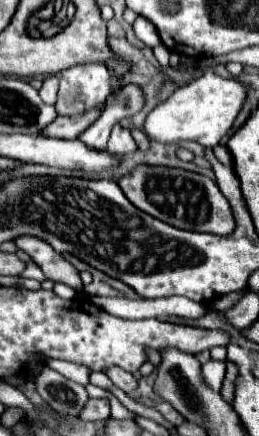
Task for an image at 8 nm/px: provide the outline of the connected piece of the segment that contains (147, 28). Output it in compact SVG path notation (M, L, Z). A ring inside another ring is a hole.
M142 16L136 18L136 22L134 22L134 32L136 32L136 36L138 36L146 46L150 46L150 48L156 48L156 46L160 44L158 30L156 30L146 18L142 18Z

